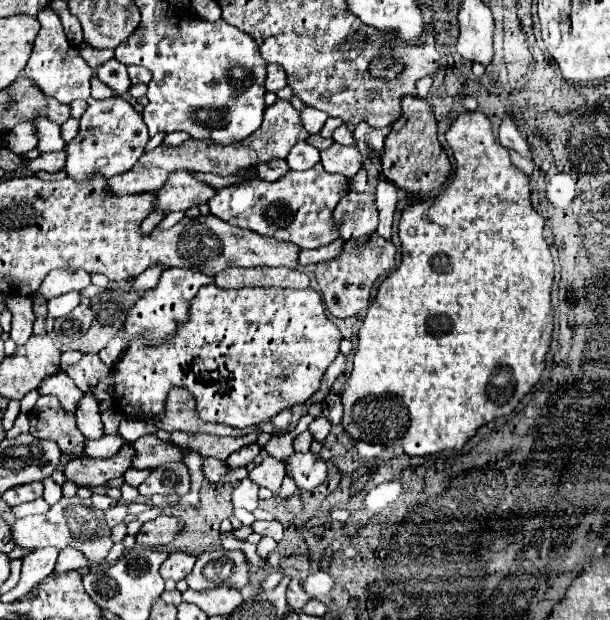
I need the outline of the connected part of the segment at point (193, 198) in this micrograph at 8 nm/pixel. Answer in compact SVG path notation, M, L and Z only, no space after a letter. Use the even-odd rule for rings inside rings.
M174 172L170 174L168 182L156 192L156 208L164 208L166 212L174 210L190 210L198 206L200 202L210 200L214 196L214 188L196 180L194 176L186 172Z

